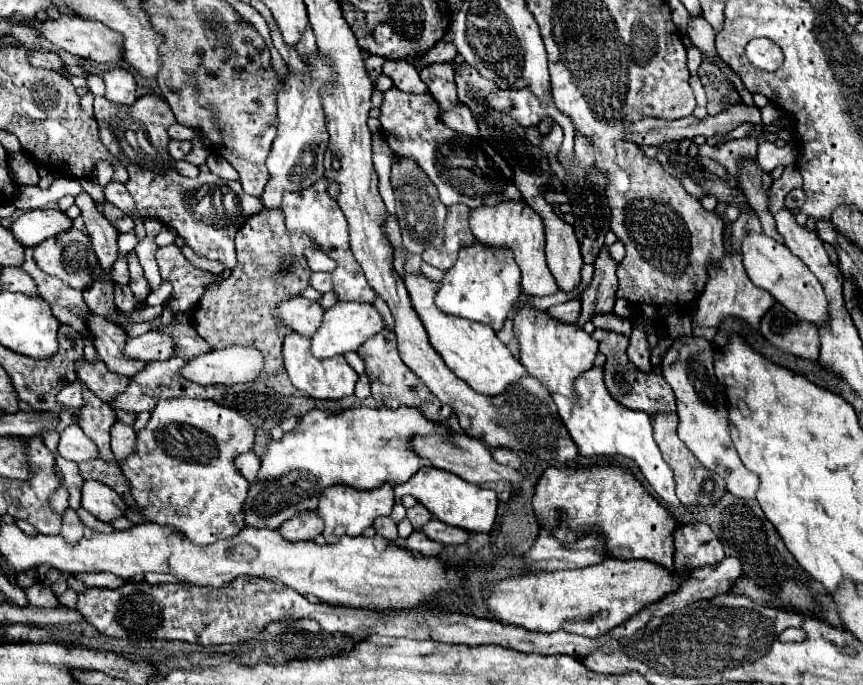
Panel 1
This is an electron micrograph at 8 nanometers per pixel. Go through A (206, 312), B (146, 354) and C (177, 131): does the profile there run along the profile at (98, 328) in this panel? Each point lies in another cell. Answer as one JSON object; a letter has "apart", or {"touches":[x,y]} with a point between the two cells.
{"A":"apart","B":{"touches":[126,358]},"C":"apart"}

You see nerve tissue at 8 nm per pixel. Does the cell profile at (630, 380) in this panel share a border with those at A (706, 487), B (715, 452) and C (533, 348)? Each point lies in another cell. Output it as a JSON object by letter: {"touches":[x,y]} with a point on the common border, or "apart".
{"A":{"touches":[663,412]},"B":{"touches":[672,391]},"C":{"touches":[596,341]}}

